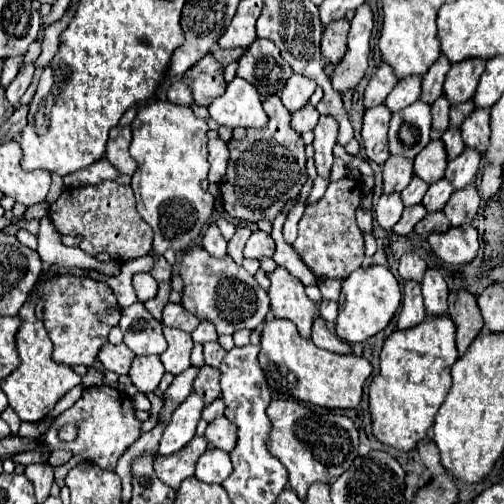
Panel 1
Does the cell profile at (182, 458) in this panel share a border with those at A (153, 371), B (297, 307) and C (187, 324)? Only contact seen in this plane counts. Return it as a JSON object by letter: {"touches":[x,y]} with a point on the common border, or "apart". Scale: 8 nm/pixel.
{"A":"apart","B":"apart","C":"apart"}

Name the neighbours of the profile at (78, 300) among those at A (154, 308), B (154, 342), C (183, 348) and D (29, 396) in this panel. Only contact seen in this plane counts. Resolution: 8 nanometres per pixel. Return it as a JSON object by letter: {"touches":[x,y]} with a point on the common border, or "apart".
{"A":"apart","B":{"touches":[119,318]},"C":"apart","D":{"touches":[52,347]}}

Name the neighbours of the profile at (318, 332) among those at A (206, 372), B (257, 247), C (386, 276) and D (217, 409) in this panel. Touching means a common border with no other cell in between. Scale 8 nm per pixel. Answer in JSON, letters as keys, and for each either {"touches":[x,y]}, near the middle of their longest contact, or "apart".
{"A":"apart","B":"apart","C":{"touches":[342,339]},"D":"apart"}

